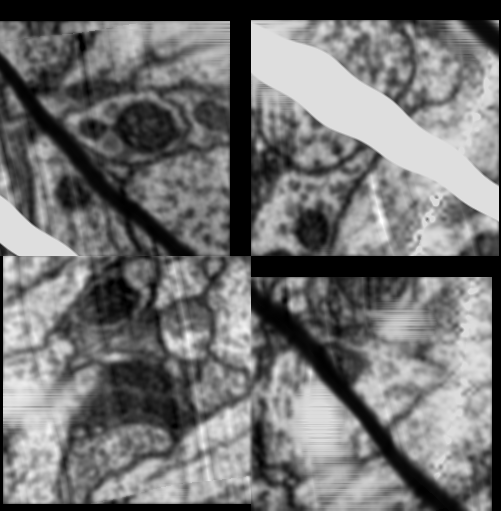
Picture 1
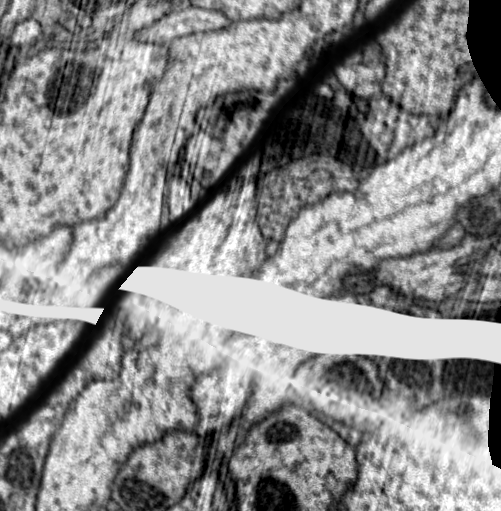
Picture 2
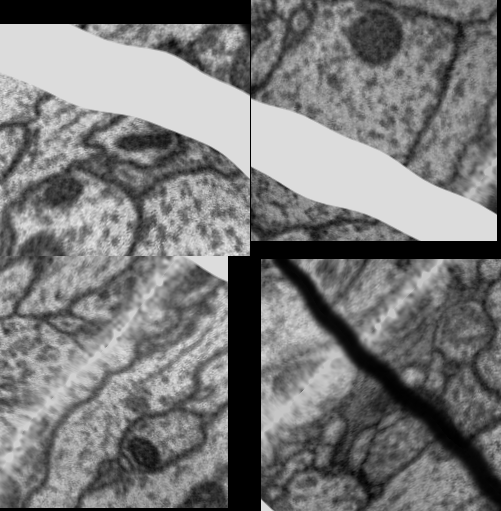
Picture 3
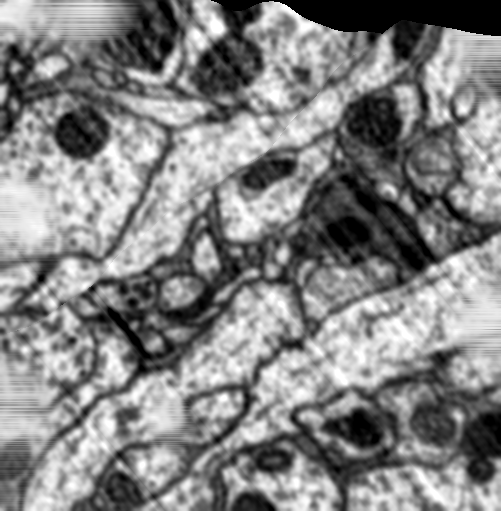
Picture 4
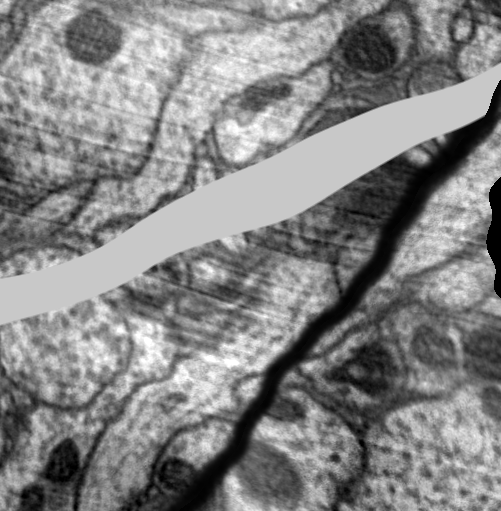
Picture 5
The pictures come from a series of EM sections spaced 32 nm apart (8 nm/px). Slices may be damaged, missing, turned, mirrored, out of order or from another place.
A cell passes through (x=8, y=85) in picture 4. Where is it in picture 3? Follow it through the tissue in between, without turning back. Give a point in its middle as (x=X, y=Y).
(x=286, y=3)

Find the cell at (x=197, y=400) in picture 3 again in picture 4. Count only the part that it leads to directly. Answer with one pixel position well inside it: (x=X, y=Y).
(x=211, y=417)

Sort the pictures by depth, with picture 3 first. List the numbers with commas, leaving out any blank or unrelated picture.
3, 4, 5, 2, 1

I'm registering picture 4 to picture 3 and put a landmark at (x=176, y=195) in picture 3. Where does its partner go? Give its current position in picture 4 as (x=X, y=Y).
(x=379, y=489)

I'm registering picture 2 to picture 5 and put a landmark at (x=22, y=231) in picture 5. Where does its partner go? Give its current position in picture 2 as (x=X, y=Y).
(x=29, y=293)

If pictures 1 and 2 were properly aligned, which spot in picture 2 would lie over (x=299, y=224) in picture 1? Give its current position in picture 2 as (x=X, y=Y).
(x=7, y=466)

